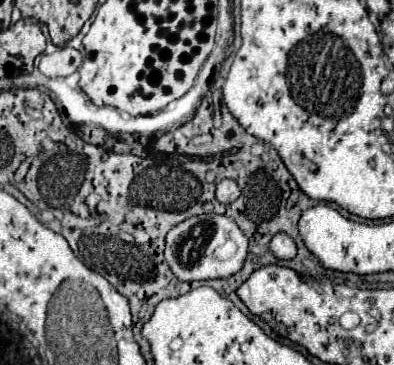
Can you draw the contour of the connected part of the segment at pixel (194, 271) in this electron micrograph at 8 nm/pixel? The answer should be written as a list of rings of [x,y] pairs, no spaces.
[[[214,213],[196,215],[172,227],[166,235],[166,249],[164,249],[166,263],[180,281],[230,277],[242,269],[246,253],[248,253],[248,237],[230,217]]]

